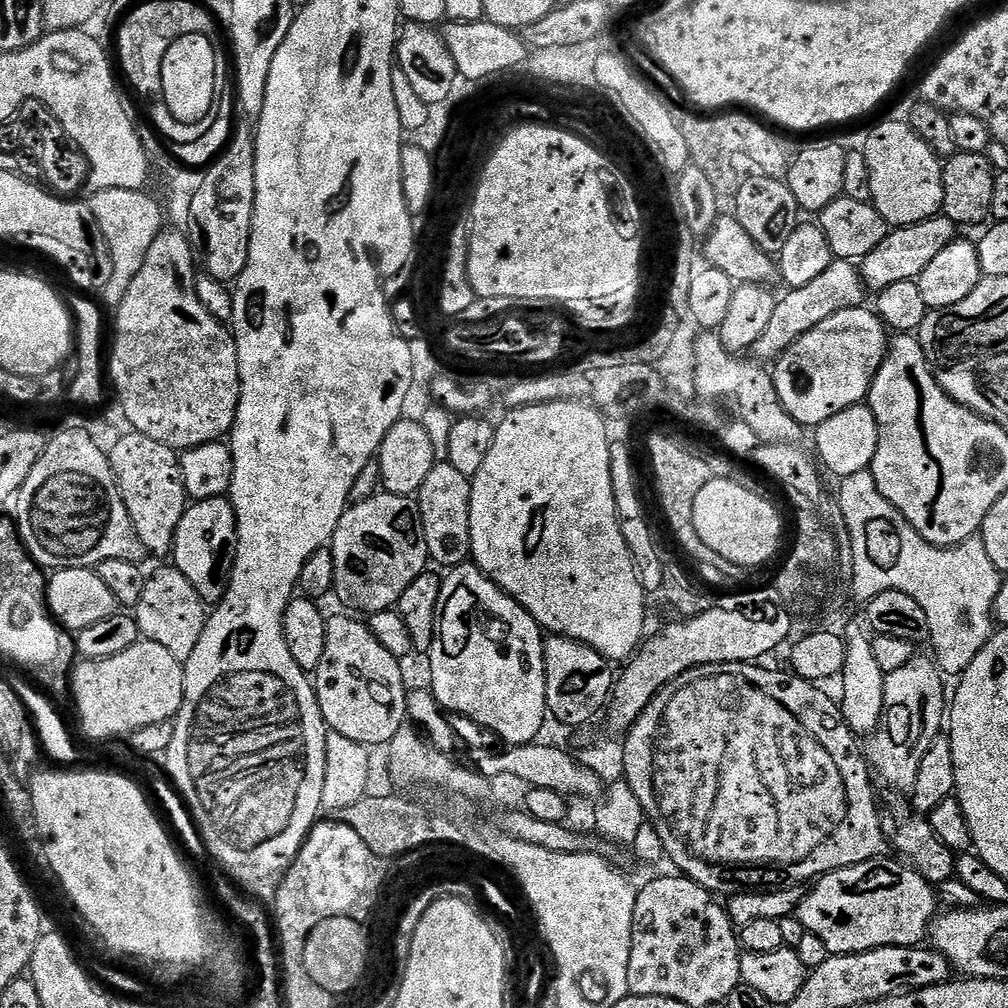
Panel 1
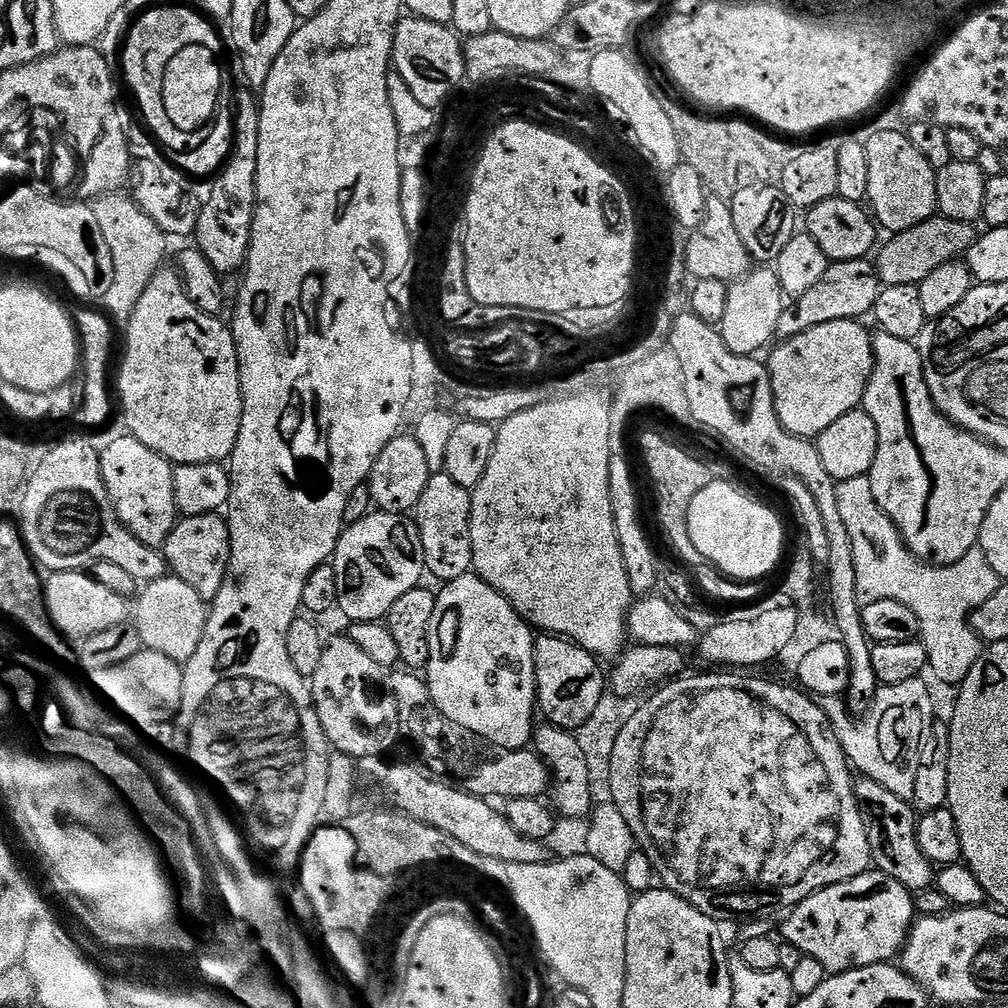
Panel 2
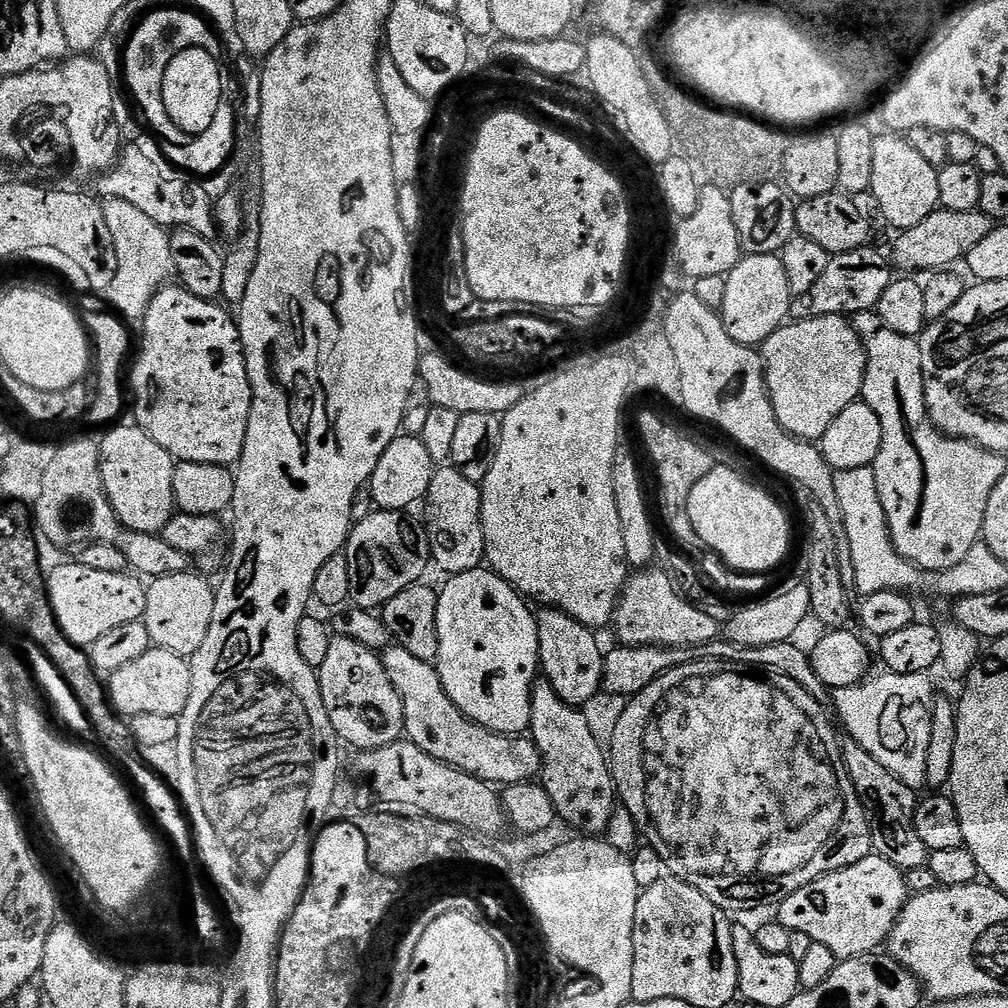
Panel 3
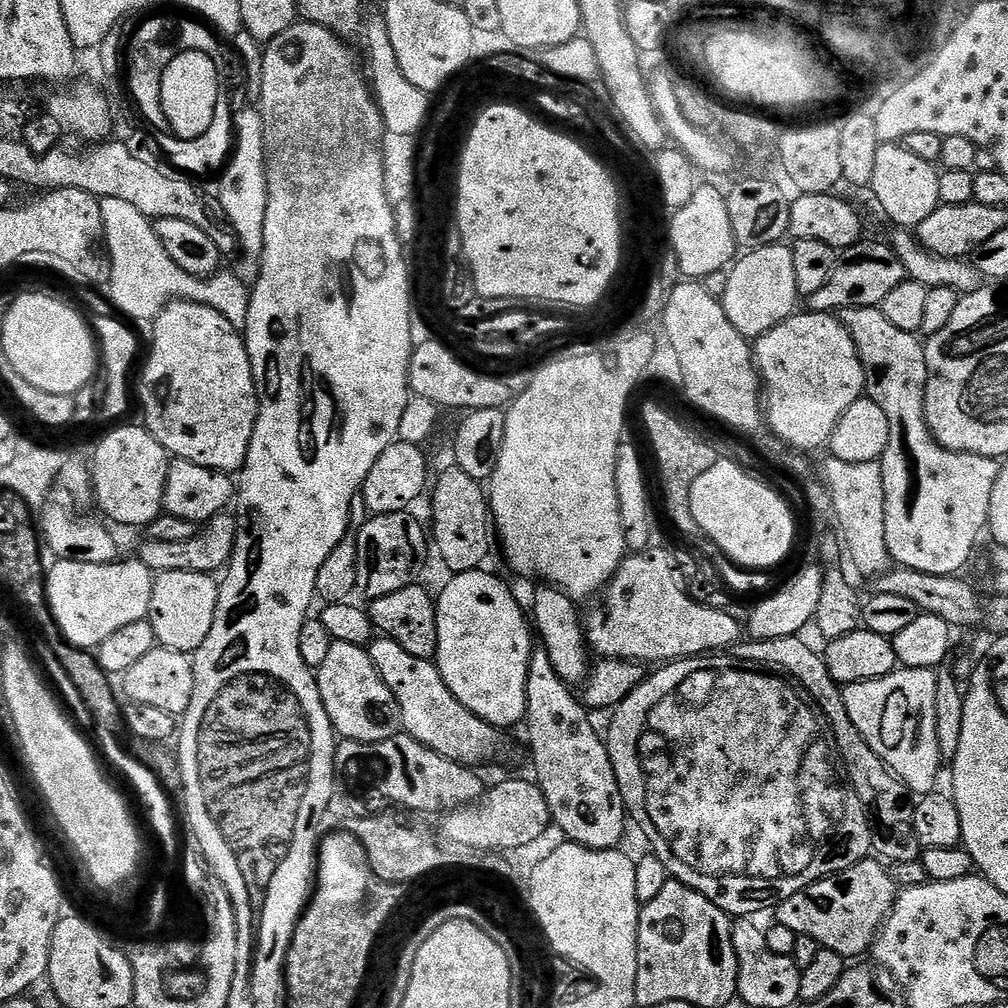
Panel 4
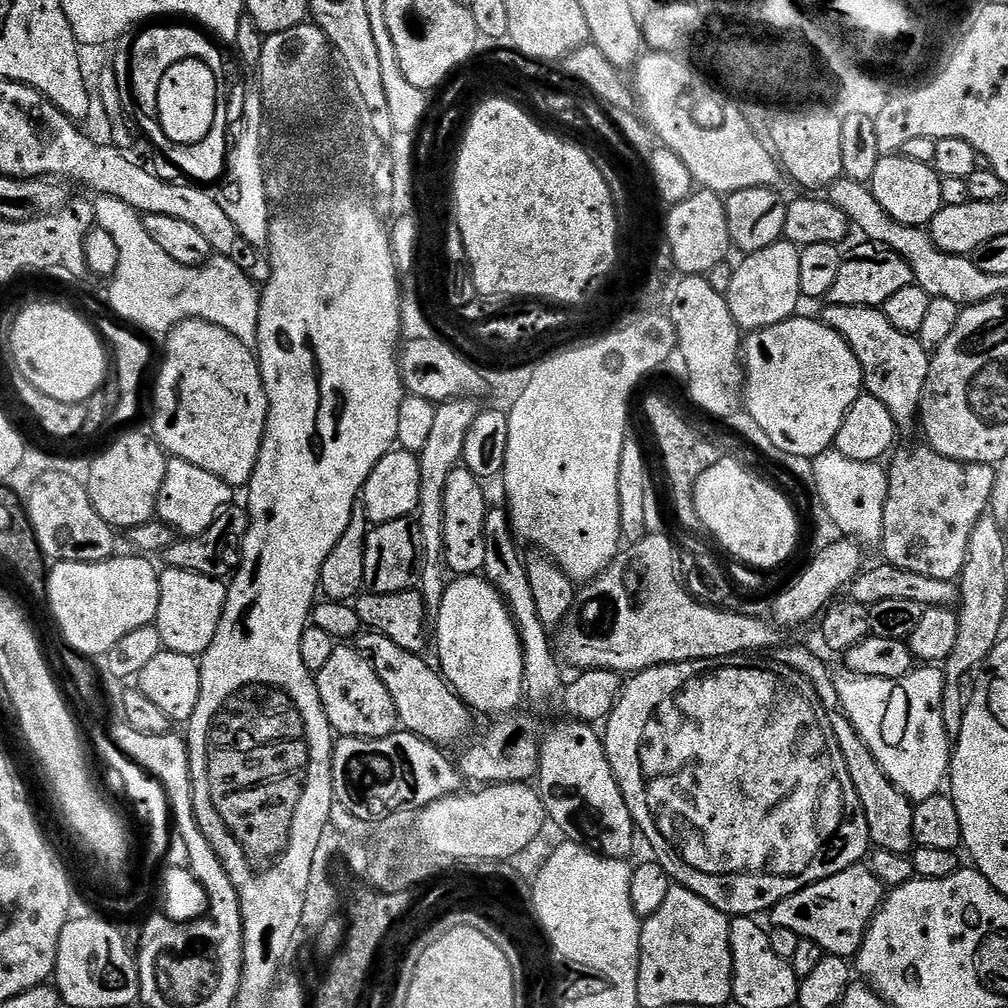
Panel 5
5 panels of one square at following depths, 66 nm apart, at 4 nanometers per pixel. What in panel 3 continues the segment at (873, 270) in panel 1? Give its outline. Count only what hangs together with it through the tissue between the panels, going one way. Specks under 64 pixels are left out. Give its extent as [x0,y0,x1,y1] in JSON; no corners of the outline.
[894,208,994,274]

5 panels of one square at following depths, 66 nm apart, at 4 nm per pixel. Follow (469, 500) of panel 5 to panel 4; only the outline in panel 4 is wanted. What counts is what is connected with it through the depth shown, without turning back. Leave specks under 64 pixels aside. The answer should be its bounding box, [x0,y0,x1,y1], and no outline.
[430,466,490,574]

